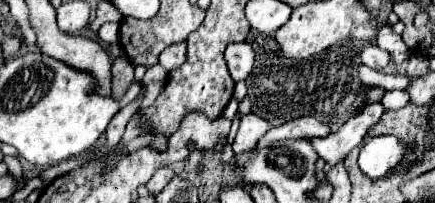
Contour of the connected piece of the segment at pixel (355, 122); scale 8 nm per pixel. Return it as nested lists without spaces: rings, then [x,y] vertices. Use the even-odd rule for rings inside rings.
[[[381,103],[367,105],[355,117],[351,117],[345,125],[341,125],[335,133],[331,133],[327,137],[315,137],[315,139],[309,139],[309,141],[311,141],[313,149],[317,151],[317,155],[321,159],[335,165],[353,147],[363,143],[365,135],[369,133],[373,123],[377,123],[377,119],[381,119],[383,111],[385,111],[385,107]]]

